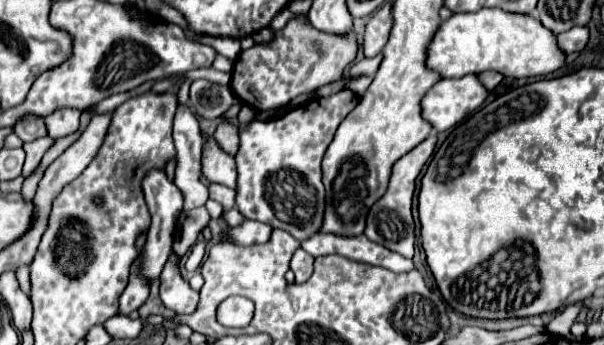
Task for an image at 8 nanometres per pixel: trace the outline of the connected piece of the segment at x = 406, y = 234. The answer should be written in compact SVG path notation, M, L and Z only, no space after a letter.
M431 133L423 143L419 143L409 155L403 155L395 165L393 165L393 175L389 181L389 189L387 193L373 205L373 211L369 211L369 219L367 219L367 227L365 227L365 235L407 257L413 259L413 251L415 251L415 223L411 217L411 203L413 203L413 193L415 193L415 181L423 169L423 165L427 163L427 159L431 157L433 149L435 149L435 141L437 141L437 133Z

